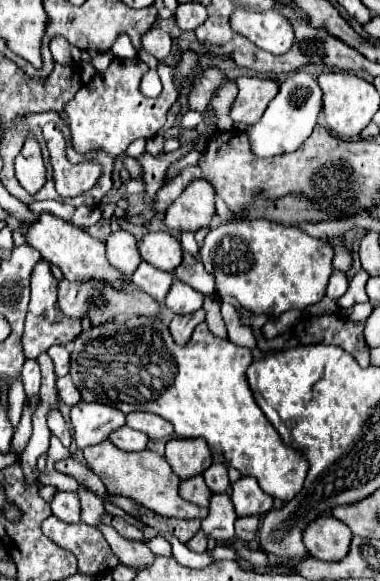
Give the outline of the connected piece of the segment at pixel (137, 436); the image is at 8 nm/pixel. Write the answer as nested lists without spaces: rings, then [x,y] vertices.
[[[124,425],[124,427],[116,429],[116,431],[112,431],[108,441],[112,441],[122,451],[142,451],[142,449],[146,449],[148,437],[144,433],[140,433],[140,431],[134,431],[132,427]]]

